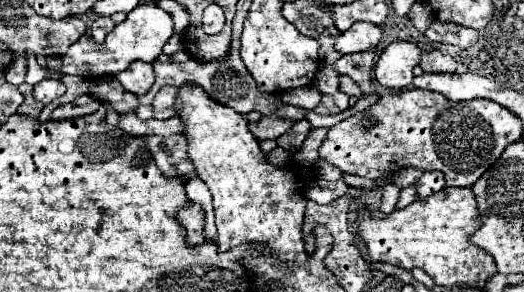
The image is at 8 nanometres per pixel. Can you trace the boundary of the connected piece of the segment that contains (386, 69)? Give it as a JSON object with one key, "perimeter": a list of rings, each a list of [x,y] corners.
{"perimeter":[[[393,41],[375,65],[375,79],[389,89],[405,89],[413,81],[413,67],[419,63],[423,49],[411,41]]]}

